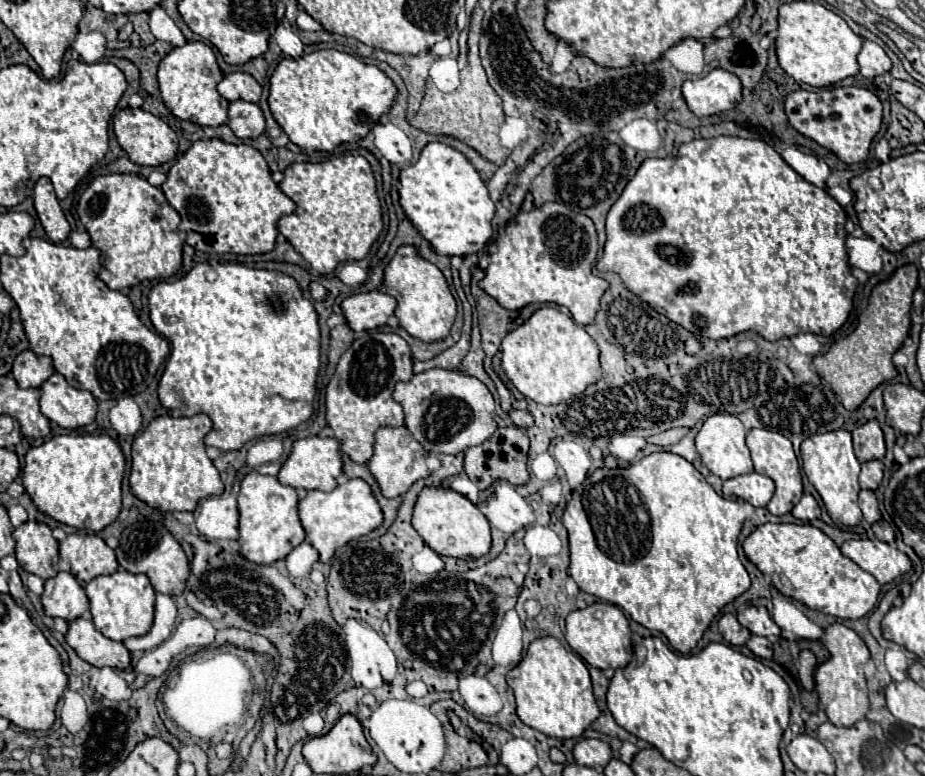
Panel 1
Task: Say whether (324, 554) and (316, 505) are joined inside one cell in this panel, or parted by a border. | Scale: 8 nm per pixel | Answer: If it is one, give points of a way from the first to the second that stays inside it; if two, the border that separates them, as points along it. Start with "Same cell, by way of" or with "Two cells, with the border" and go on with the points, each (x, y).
Same cell, by way of (322, 527)

